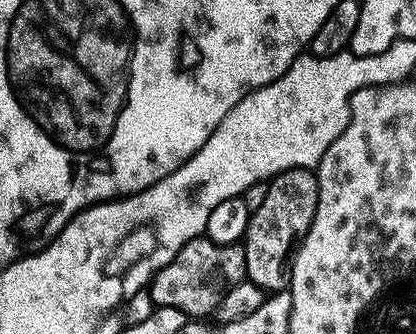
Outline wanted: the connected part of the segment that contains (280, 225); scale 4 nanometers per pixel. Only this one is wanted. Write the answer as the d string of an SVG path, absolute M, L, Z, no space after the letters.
M290 167L267 183L263 204L251 212L247 234L241 242L245 249L247 279L263 288L264 292L288 290L291 266L303 238L313 225L319 200L319 176L309 167Z

